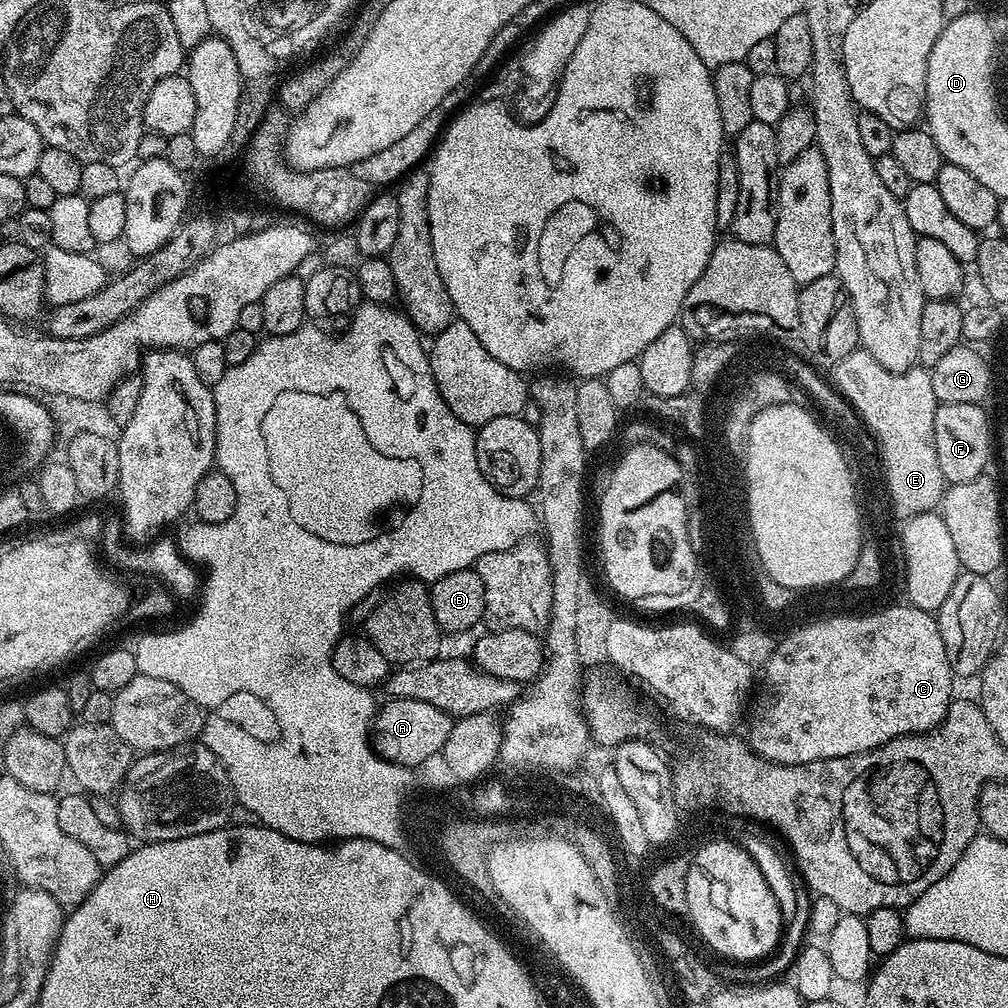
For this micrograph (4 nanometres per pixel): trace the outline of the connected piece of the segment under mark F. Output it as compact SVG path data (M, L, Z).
M950 402L941 404L936 409L936 425L934 426L934 442L938 450L938 466L942 466L942 474L948 484L970 482L974 478L985 475L988 459L994 456L994 428L988 425L985 409L978 404L966 402Z

